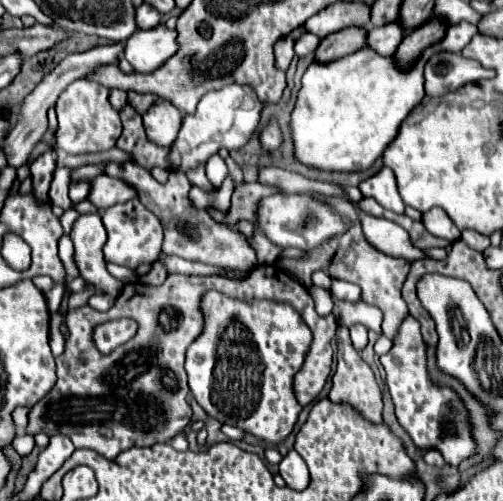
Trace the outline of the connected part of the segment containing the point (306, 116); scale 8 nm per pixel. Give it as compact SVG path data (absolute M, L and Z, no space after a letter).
M460 21L458 25L452 25L446 31L444 39L425 49L406 71L398 67L394 55L382 57L370 47L362 47L330 63L314 61L302 77L302 89L298 93L298 101L292 111L292 137L296 145L296 157L310 167L318 167L326 171L364 171L368 169L376 159L382 157L386 147L394 141L408 113L424 99L424 66L428 59L434 53L442 53L442 51L460 53L464 45L470 43L476 33L478 33L478 27L468 21Z

